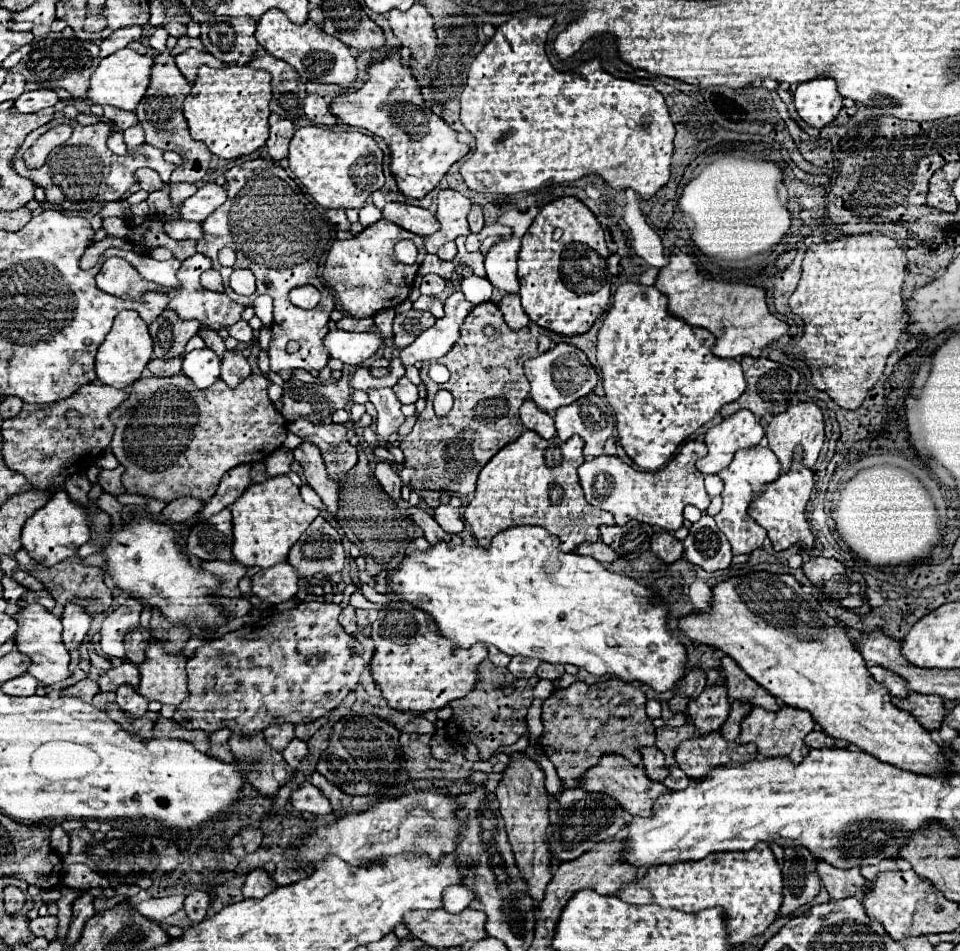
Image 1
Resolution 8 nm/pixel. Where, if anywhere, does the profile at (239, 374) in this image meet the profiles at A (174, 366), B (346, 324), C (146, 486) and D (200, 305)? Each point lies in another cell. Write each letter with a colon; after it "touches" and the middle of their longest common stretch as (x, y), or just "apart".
A: apart
B: apart
C: touches (237, 386)
D: apart

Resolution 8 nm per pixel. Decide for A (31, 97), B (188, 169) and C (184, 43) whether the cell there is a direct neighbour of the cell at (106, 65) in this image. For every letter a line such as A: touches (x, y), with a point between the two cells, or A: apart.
A: apart
B: touches (148, 85)
C: apart

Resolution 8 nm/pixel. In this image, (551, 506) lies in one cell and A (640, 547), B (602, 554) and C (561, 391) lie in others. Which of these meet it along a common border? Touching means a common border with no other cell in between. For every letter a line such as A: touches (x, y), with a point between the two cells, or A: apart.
A: touches (603, 524)
B: touches (586, 541)
C: apart

